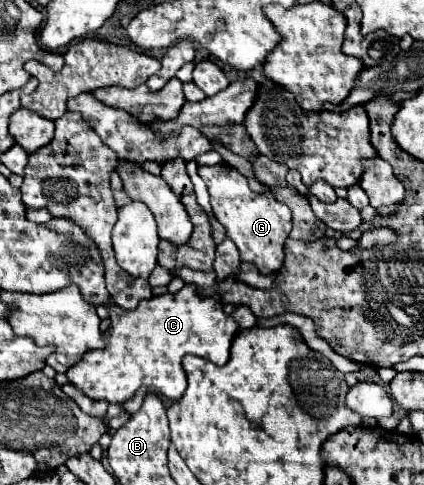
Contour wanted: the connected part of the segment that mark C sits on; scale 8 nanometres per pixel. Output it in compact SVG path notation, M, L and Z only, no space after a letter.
M184 286L176 294L152 296L148 300L140 300L134 310L124 310L113 305L110 309L110 328L104 332L106 346L102 349L88 351L78 364L74 364L66 376L70 384L80 388L92 400L106 400L110 404L124 404L140 386L154 388L168 400L180 400L187 388L187 376L182 372L182 358L186 354L202 356L216 366L224 366L230 358L230 342L238 332L238 324L232 316L226 316L222 310L222 302L218 296L200 298L194 288Z

